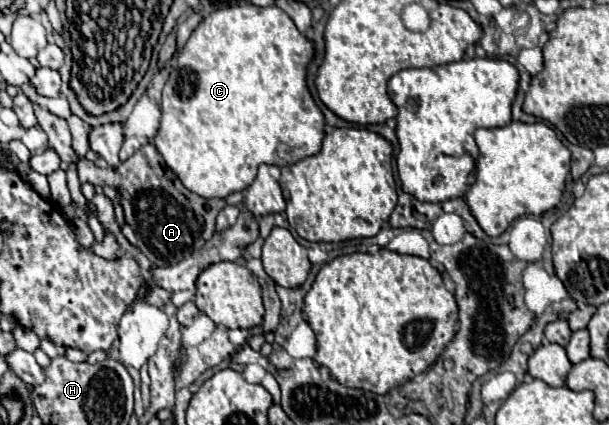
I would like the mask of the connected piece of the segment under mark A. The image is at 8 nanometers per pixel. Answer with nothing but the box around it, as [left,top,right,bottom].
[34,105,226,267]

